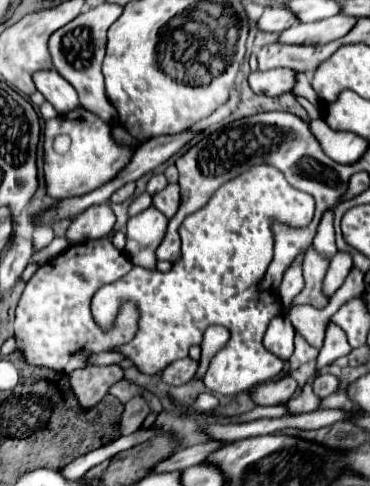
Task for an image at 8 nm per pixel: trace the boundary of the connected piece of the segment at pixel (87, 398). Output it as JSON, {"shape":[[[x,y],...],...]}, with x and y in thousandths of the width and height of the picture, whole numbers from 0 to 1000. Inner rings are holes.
{"shape":[[[292,751],[292,755],[238,755],[238,759],[205,759],[189,772],[189,792],[227,842],[249,837],[303,792],[335,780],[335,759],[324,751]]]}

